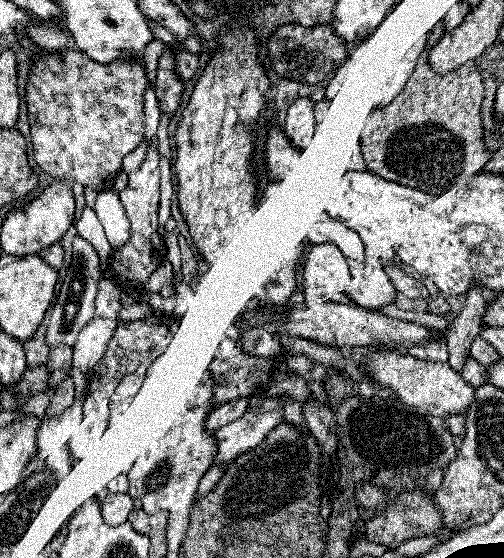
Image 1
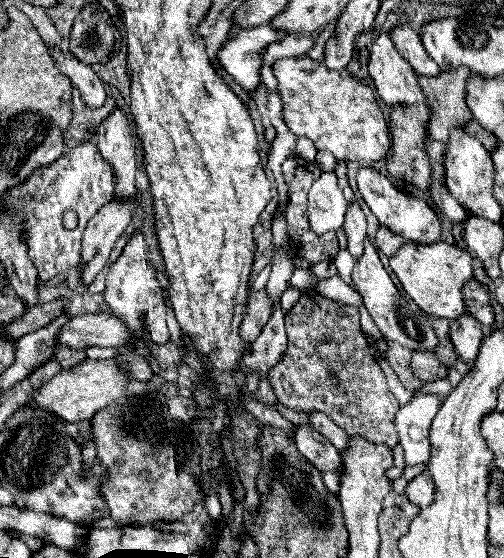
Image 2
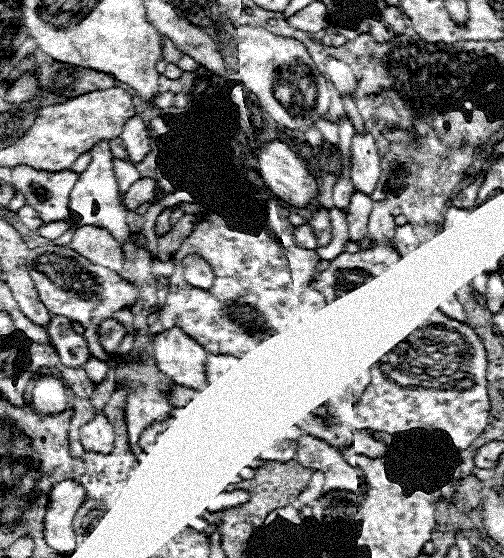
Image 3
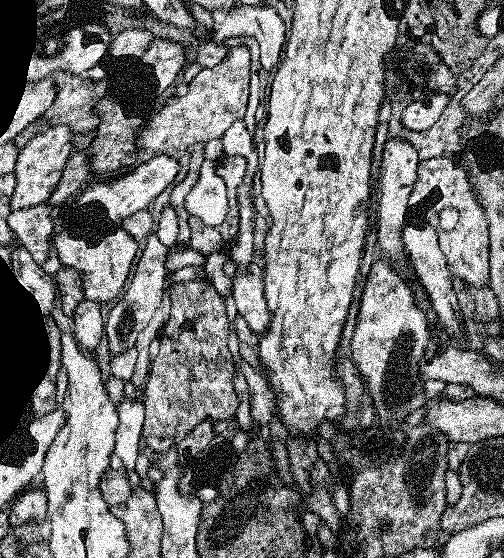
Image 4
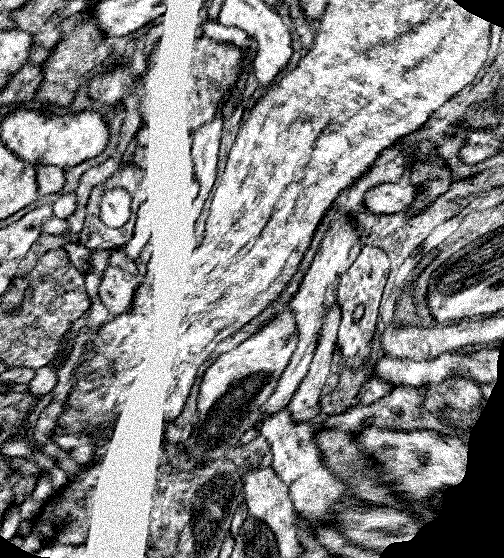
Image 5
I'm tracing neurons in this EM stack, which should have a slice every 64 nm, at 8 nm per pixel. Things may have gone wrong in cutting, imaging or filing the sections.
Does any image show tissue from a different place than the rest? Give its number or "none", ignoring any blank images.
3

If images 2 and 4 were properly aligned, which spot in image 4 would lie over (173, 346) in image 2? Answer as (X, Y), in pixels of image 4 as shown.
(349, 348)

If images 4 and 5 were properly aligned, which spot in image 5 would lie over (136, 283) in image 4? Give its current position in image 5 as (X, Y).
(12, 227)

